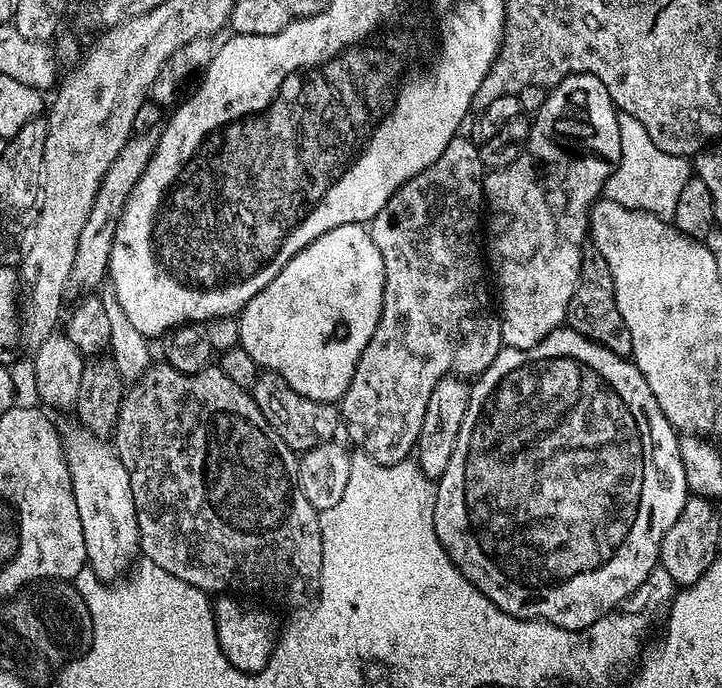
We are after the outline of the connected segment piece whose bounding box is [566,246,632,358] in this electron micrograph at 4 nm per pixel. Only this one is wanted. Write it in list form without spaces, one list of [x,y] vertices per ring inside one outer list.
[[[595,246],[585,247],[584,260],[580,263],[580,284],[574,290],[574,298],[570,298],[566,324],[588,340],[601,344],[606,350],[625,358],[631,357],[630,330],[626,330],[622,314],[618,314],[614,278],[610,278],[610,266],[606,266],[606,258],[598,254]]]

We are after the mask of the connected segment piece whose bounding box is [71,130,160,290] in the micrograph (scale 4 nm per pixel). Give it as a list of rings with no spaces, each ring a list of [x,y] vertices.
[[[153,130],[149,136],[133,134],[128,137],[126,146],[122,146],[118,158],[114,158],[114,162],[110,162],[110,168],[106,170],[106,174],[98,186],[94,204],[90,206],[90,216],[86,218],[86,224],[82,226],[82,234],[78,234],[71,283],[84,288],[80,290],[96,290],[105,283],[108,259],[112,249],[112,237],[116,234],[116,224],[120,220],[122,210],[126,206],[138,178],[142,178],[159,141],[160,133],[156,130]]]

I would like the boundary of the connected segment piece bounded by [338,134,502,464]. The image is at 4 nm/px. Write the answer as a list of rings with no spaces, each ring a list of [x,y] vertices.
[[[458,134],[451,142],[446,146],[446,150],[442,150],[442,154],[438,154],[438,158],[430,166],[426,166],[426,170],[422,170],[414,178],[410,178],[406,183],[401,186],[395,194],[390,198],[390,202],[386,202],[386,206],[382,206],[382,210],[378,210],[378,214],[370,222],[370,231],[374,238],[374,246],[378,246],[378,254],[382,254],[382,266],[386,270],[386,282],[384,283],[384,305],[382,306],[382,314],[378,318],[378,326],[374,330],[374,334],[370,338],[370,342],[366,342],[366,350],[362,350],[362,354],[358,358],[358,366],[354,366],[354,378],[350,378],[350,386],[346,386],[346,394],[338,402],[340,410],[340,418],[342,421],[343,431],[348,431],[348,436],[357,444],[359,451],[363,455],[370,457],[374,462],[379,464],[397,464],[403,460],[409,459],[413,455],[416,443],[420,437],[420,431],[422,430],[422,418],[426,418],[426,405],[430,403],[430,394],[434,394],[434,386],[438,386],[438,382],[442,382],[448,376],[453,375],[457,378],[475,378],[481,376],[486,369],[490,366],[490,362],[494,362],[494,358],[498,358],[500,349],[502,347],[500,343],[500,317],[497,309],[494,307],[494,296],[488,293],[488,284],[490,288],[490,280],[486,275],[486,260],[482,255],[482,209],[485,207],[486,201],[484,199],[484,178],[486,175],[486,169],[482,158],[480,157],[480,150],[475,140],[469,138],[467,135]]]

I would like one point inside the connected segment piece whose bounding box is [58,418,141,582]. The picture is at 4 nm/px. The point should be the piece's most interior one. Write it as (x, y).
(101, 485)

